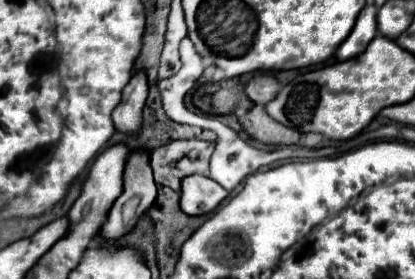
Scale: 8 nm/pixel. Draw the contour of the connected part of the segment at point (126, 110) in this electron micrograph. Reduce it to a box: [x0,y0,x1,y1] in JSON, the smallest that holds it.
[113,70,147,134]

